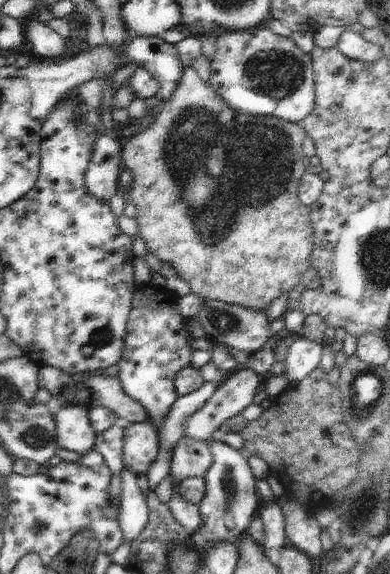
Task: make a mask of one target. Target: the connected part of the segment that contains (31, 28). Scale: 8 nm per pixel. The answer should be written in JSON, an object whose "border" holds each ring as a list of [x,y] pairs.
{"border":[[[34,17],[26,23],[26,41],[30,43],[30,53],[44,57],[48,63],[58,59],[66,51],[66,39],[54,33],[48,25],[38,23]]]}

